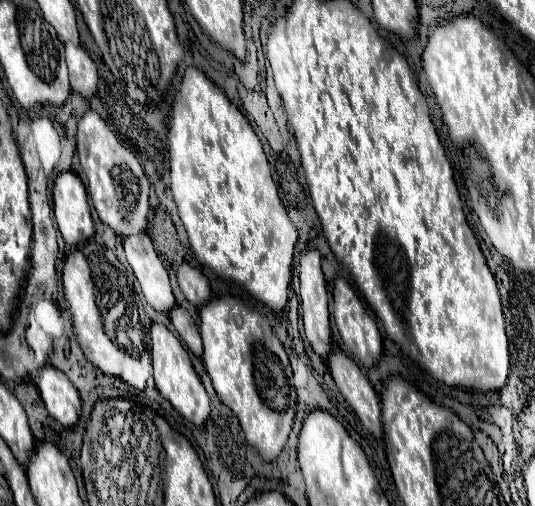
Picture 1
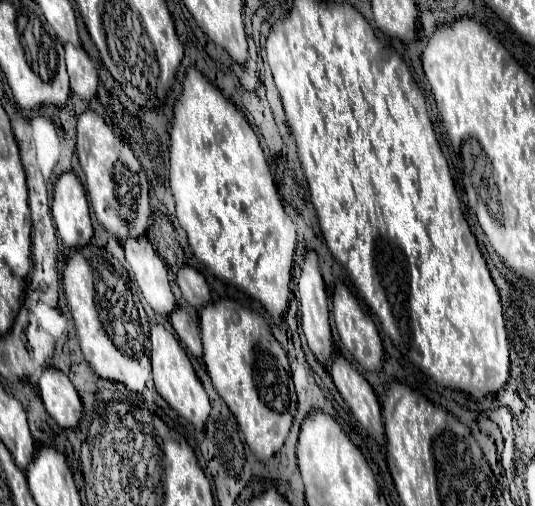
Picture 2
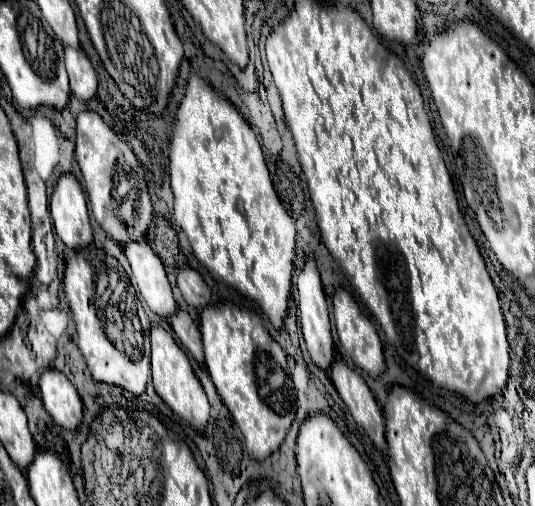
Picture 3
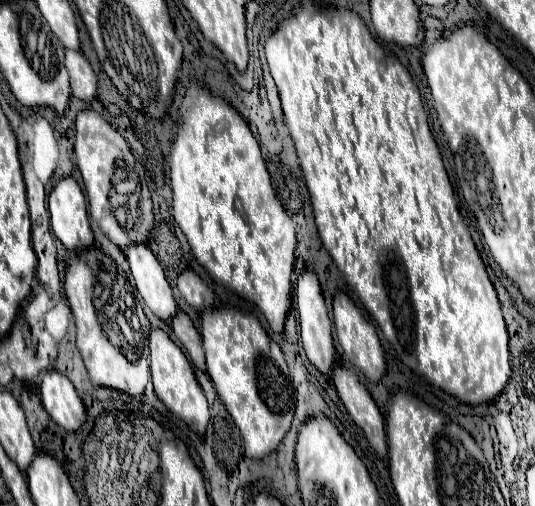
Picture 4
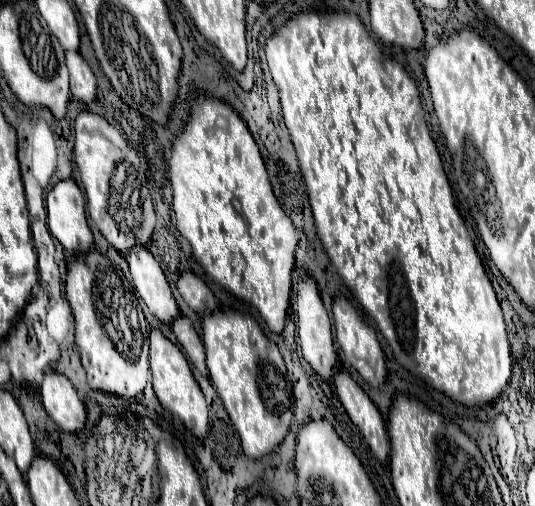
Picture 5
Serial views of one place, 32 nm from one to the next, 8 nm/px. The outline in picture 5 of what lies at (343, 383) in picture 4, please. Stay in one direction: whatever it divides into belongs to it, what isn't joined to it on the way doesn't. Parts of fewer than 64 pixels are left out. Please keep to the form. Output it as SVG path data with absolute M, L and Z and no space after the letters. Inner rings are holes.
M346 370L336 372L334 386L350 420L358 426L364 440L368 442L372 456L378 462L386 464L390 454L390 442L388 442L386 426L378 408L372 404L368 394L358 386L358 382Z

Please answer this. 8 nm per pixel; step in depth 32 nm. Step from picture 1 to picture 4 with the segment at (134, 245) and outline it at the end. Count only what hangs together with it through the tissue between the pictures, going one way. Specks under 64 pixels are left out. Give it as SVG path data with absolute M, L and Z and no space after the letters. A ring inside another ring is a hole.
M134 244L124 250L126 260L130 262L130 272L134 276L136 290L144 298L146 306L164 322L172 320L178 312L178 306L172 298L172 288L166 280L166 274L146 244Z

